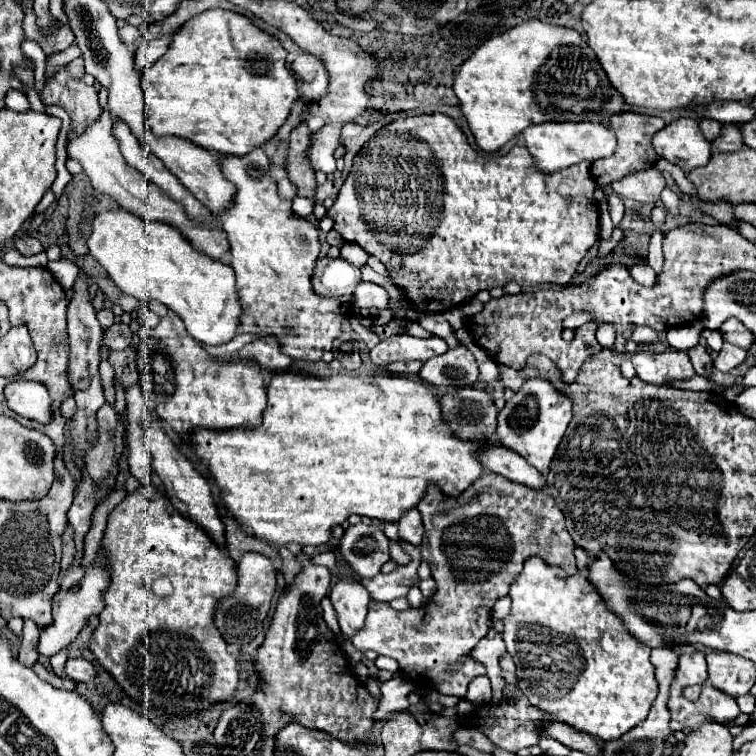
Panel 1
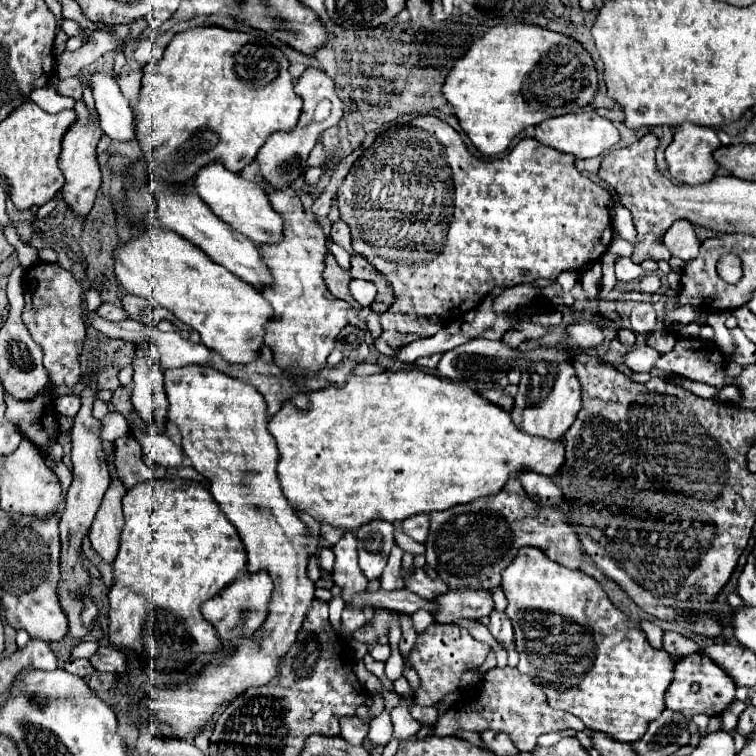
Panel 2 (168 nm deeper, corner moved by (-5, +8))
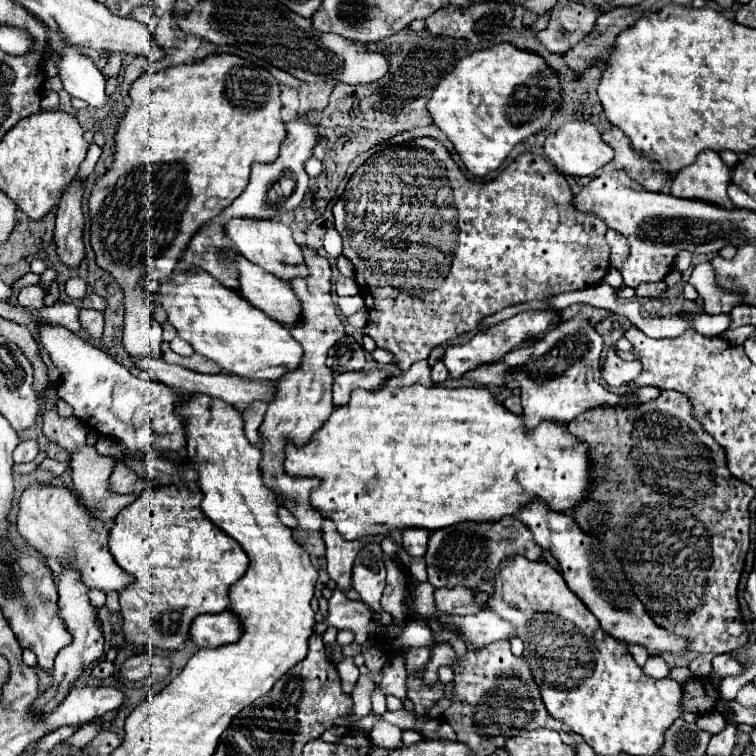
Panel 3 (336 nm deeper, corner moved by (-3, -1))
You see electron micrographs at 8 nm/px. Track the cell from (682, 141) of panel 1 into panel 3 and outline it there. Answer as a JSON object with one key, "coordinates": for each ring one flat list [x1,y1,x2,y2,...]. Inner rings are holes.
{"coordinates":[[702,150,694,160,694,166,686,166,682,174,674,174,672,192,678,198,708,200,726,208,734,208,726,188,730,184,730,168,714,150]]}

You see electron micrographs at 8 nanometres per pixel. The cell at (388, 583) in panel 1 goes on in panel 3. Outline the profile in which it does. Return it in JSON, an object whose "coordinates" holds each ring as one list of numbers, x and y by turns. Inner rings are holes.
{"coordinates":[[456,586,456,588,436,588,434,590,436,608,440,612,458,614,458,616,474,614,474,612,480,610,480,606,476,606,472,602,472,596,474,596,474,592,470,588,464,588,464,586]]}

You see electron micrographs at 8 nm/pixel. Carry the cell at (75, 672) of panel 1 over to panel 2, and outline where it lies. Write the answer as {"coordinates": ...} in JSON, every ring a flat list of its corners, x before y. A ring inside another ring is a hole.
{"coordinates":[[100,647,94,657,90,657,92,665,96,671,116,671,122,673,126,671,126,655,114,647]]}

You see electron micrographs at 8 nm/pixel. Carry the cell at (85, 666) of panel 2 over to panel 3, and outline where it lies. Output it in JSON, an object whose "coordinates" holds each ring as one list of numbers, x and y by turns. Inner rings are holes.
{"coordinates":[[98,662,96,664,96,668,92,670,92,676,94,678,100,678,100,680,104,680,104,678,108,678,108,676,112,676,112,672,115,670,115,664,112,662]]}

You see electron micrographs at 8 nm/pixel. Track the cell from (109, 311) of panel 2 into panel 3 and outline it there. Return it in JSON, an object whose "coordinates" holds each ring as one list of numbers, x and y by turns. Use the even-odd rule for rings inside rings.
{"coordinates":[[82,310,80,312,80,322,82,328,92,336,92,338,100,338,102,330,104,330,104,316,98,310]]}

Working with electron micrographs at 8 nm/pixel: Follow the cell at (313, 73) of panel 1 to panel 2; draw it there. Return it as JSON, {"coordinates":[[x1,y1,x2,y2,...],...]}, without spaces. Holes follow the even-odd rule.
{"coordinates":[[306,69,304,75,294,85,294,93,304,101,296,129,292,133,272,133,256,155,258,173,260,173,262,181,266,181,272,189,290,187,304,173,306,159,308,159,310,151,320,141,320,137,326,129,338,125,338,121,344,113,344,105,336,95,334,81,318,69]]}

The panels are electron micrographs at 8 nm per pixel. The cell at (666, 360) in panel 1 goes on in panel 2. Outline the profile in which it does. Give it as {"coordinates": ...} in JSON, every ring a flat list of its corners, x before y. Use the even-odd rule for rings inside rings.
{"coordinates":[[648,345,642,347,632,347,624,357,622,357,622,365,626,365,630,371,634,373,648,373,656,361,656,357,660,357,658,351,654,351]]}

